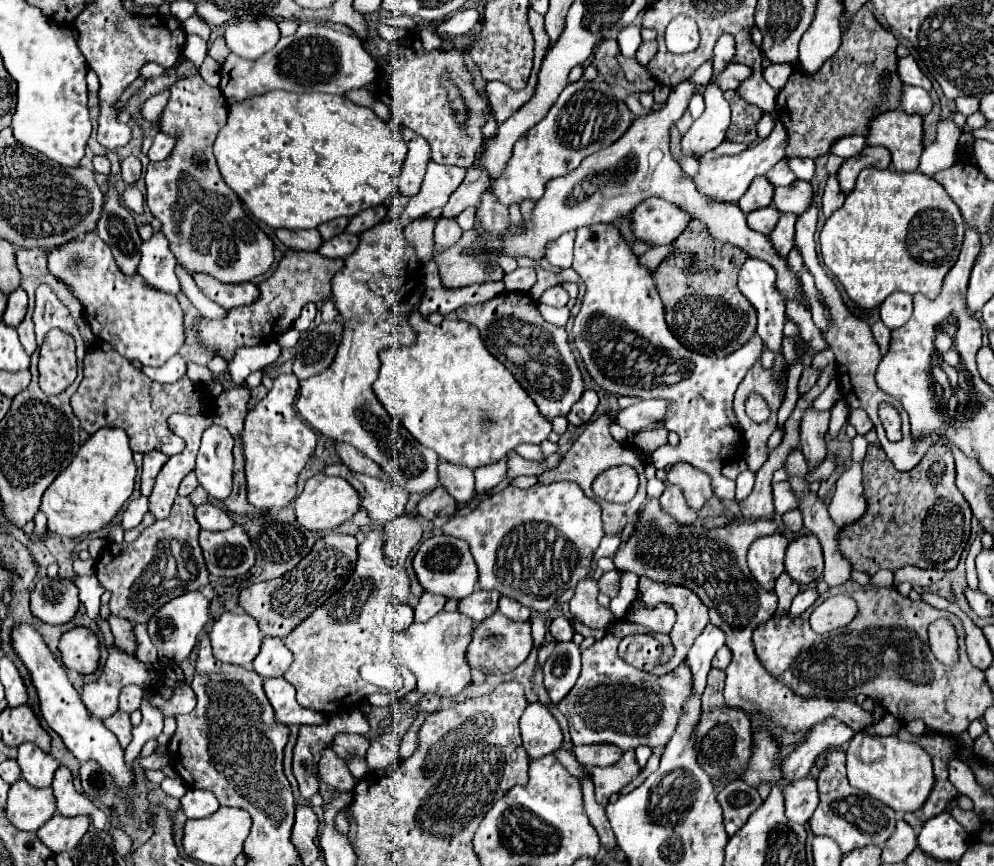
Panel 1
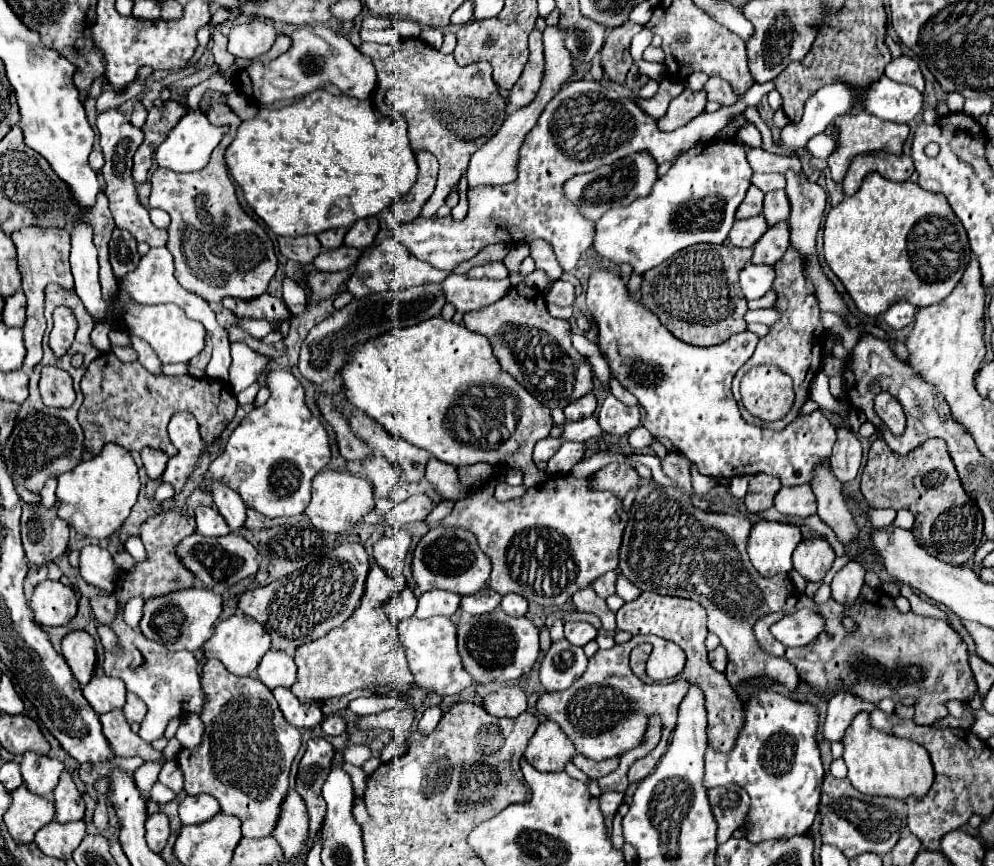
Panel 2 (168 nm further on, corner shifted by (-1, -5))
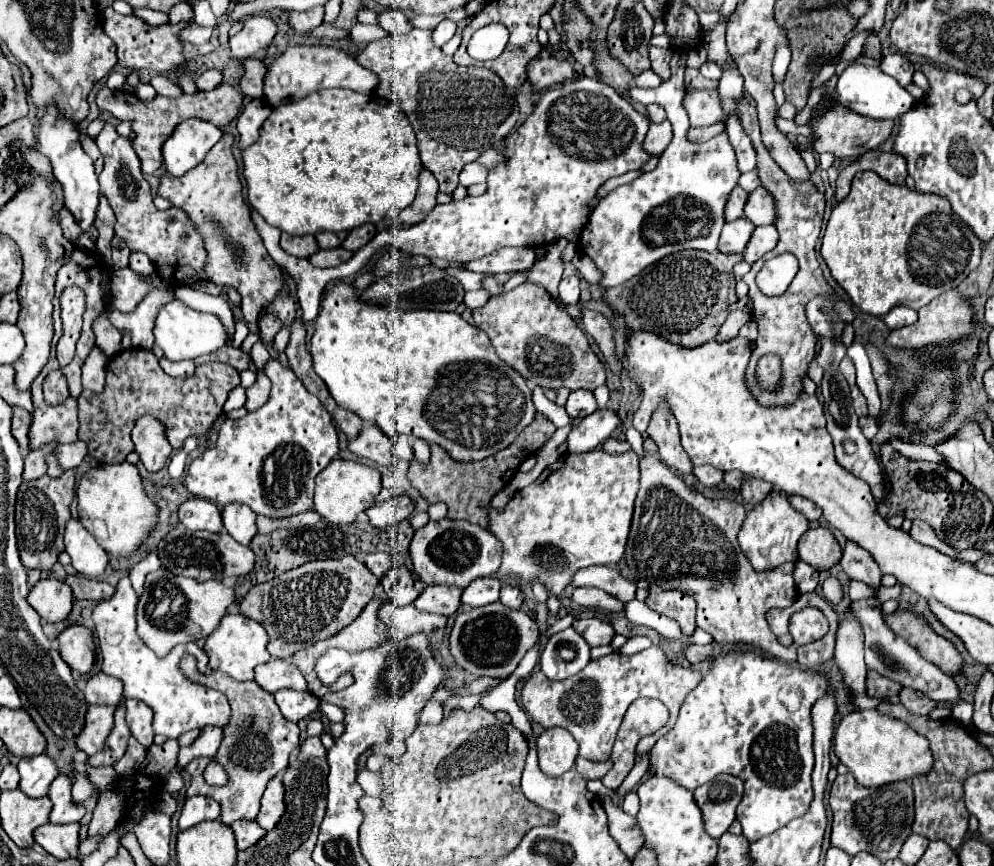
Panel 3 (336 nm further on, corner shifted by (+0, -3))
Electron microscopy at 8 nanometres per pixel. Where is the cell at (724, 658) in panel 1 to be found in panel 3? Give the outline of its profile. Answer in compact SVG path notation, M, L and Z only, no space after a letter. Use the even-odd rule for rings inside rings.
M692 645L684 653L686 661L692 663L692 665L696 665L696 663L700 663L704 659L710 659L710 655L712 655L712 647L710 645L702 645L702 647L700 645Z

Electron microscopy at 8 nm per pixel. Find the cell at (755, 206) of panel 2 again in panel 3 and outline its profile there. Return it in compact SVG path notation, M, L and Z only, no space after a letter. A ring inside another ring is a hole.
M734 187L728 201L726 201L726 207L724 207L724 219L726 221L736 221L744 215L744 201L748 199L748 193L740 187Z

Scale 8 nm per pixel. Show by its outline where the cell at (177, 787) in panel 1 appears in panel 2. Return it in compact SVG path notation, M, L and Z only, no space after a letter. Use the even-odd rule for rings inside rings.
M155 783L153 785L153 789L151 789L151 795L149 795L153 801L157 801L157 803L167 803L167 801L171 801L171 799L175 799L177 797L177 793L175 791L171 791L169 787L165 787L163 783Z

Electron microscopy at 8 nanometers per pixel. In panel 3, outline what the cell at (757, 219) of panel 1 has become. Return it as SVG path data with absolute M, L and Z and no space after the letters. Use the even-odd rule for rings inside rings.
M736 219L732 223L726 223L722 227L720 233L720 241L718 241L718 251L722 253L742 253L746 249L748 237L752 235L754 225L744 221L744 219Z

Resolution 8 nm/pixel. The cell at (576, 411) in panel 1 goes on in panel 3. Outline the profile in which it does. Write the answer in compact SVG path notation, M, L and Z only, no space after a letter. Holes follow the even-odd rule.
M578 389L578 391L572 391L568 401L566 401L566 413L570 415L570 419L576 419L576 417L586 417L590 413L596 411L596 399L592 395L592 391L588 389Z

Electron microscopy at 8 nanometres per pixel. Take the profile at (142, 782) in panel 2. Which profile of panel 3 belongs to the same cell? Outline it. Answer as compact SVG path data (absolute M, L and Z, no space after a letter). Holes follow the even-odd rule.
M126 701L126 721L132 731L132 735L144 745L150 747L154 743L154 731L152 731L152 709L144 705L142 701Z

